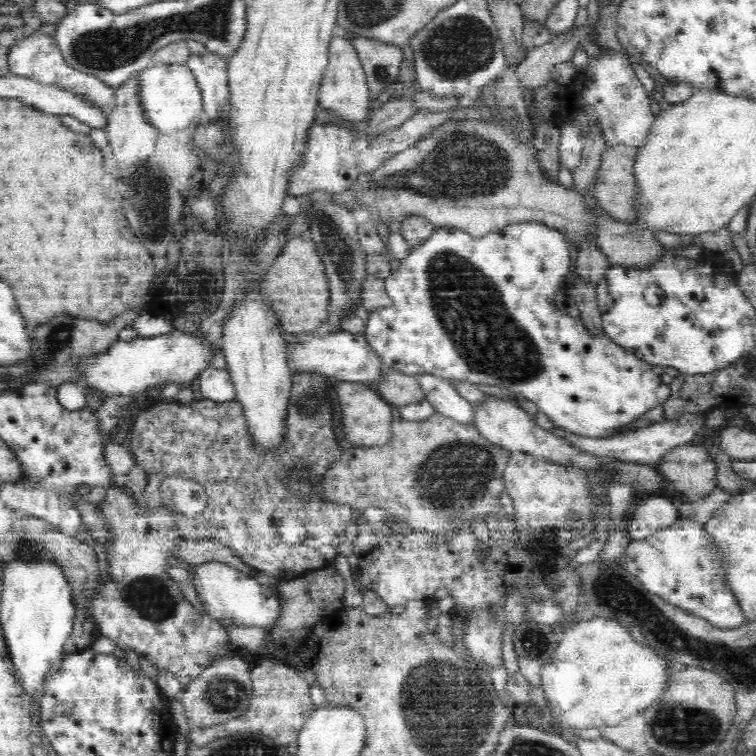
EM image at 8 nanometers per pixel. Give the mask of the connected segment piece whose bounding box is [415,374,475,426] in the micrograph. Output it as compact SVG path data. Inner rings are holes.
M416 374L418 383L425 393L425 399L437 413L457 420L460 424L475 426L474 406L464 399L447 380L434 374Z

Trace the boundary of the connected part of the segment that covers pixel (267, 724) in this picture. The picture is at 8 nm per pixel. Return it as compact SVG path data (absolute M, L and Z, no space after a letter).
M261 658L255 662L251 670L251 680L253 695L248 710L242 716L208 728L190 727L189 738L194 745L206 746L216 738L244 732L261 733L285 747L297 742L298 733L315 709L310 697L312 685L294 667L272 658Z

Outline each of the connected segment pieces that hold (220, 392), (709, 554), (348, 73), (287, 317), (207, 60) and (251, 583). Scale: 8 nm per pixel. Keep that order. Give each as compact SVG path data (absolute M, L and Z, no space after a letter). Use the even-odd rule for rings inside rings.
M206 368L199 376L200 394L213 402L233 402L235 388L227 369Z
M680 516L676 522L657 534L631 542L631 545L628 545L625 550L624 557L623 566L628 573L633 574L644 585L644 588L681 608L684 612L703 618L716 627L738 627L746 622L738 599L727 587L717 550L713 547L708 533L704 531L704 526L700 522Z
M333 36L329 44L328 67L323 74L319 88L319 106L330 110L340 118L340 124L358 124L369 116L370 110L369 88L364 66L360 63L359 52L350 39L344 36Z
M305 235L294 236L281 248L281 253L274 259L274 264L268 269L266 282L262 284L262 293L271 302L270 305L278 312L279 325L285 332L299 337L315 334L322 322L329 318L329 280L325 274L323 259L316 250L315 242Z
M208 51L204 56L191 55L185 66L194 73L201 90L203 112L208 114L210 122L217 122L229 96L227 62Z
M207 562L192 568L192 582L204 611L222 626L266 626L279 620L281 610L278 591L266 586L248 574L221 562Z

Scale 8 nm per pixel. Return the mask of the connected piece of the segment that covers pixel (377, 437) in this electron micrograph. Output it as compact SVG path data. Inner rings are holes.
M340 381L341 431L351 447L383 446L391 440L393 418L391 404L383 400L376 389L359 382Z

